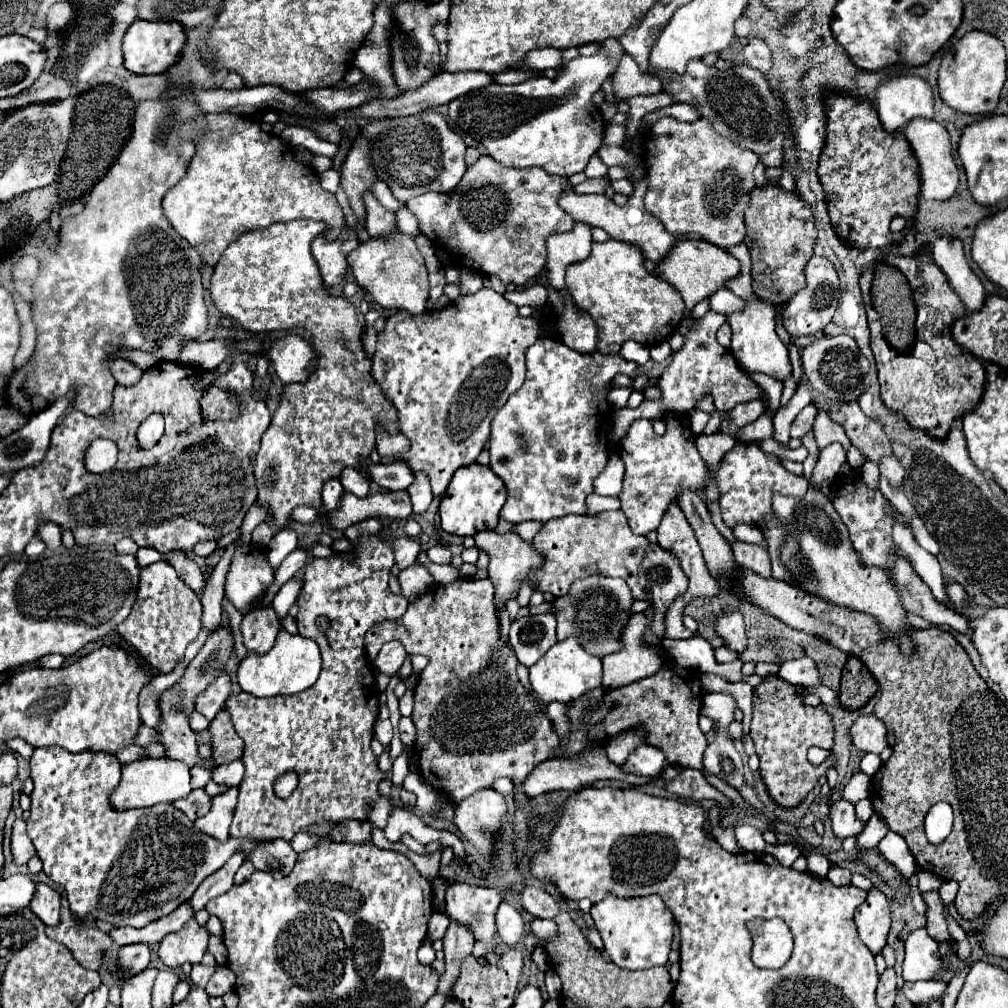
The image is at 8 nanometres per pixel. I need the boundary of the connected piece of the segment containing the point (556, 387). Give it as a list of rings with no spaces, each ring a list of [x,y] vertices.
[[[553,337],[537,339],[537,343],[527,349],[525,357],[527,377],[523,387],[511,395],[491,423],[489,467],[497,477],[503,479],[507,487],[507,501],[501,509],[501,519],[515,525],[531,519],[547,523],[553,517],[569,513],[587,515],[585,499],[595,493],[593,481],[603,473],[609,459],[607,425],[613,409],[607,401],[607,395],[613,389],[611,381],[617,373],[633,375],[637,371],[637,363],[625,361],[621,355],[605,355],[601,351],[581,355],[565,345],[559,345],[559,341]]]

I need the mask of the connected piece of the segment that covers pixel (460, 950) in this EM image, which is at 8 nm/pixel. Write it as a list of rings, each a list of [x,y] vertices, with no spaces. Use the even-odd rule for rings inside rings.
[[[451,923],[443,937],[445,973],[441,975],[441,981],[437,987],[439,995],[447,999],[453,997],[453,983],[457,983],[459,967],[471,951],[473,951],[473,935],[469,935],[469,927],[457,927],[457,923]]]

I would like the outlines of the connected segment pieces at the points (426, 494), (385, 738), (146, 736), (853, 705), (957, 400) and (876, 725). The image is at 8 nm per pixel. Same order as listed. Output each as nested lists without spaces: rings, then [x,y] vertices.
[[[417,471],[413,475],[413,483],[411,487],[407,489],[409,495],[411,495],[411,503],[413,503],[413,513],[423,513],[427,511],[431,499],[433,499],[433,493],[431,493],[431,483],[429,483],[429,477],[423,473],[423,471]]]
[[[377,721],[377,725],[375,725],[375,739],[377,739],[383,747],[389,747],[391,737],[393,737],[393,727],[391,727],[391,723],[387,723],[387,721]]]
[[[142,725],[137,737],[135,738],[134,744],[144,747],[151,743],[159,743],[159,739],[157,739],[157,731],[153,728]]]
[[[849,657],[841,677],[841,693],[839,693],[841,705],[849,711],[861,709],[877,693],[877,689],[879,683],[869,673],[869,669],[857,657]]]
[[[921,251],[921,253],[913,255],[913,257],[891,257],[889,265],[897,267],[911,285],[913,299],[915,299],[915,305],[917,305],[917,321],[915,321],[917,337],[915,337],[915,345],[913,345],[911,353],[909,355],[899,355],[899,353],[893,353],[891,347],[887,347],[885,337],[881,337],[879,331],[873,333],[871,349],[873,349],[875,361],[877,361],[877,369],[879,369],[881,401],[889,411],[903,413],[909,427],[921,429],[929,437],[943,441],[949,435],[949,431],[953,427],[953,421],[957,421],[963,415],[967,415],[969,411],[973,411],[977,407],[977,403],[981,401],[983,387],[985,387],[985,365],[981,361],[973,359],[973,355],[961,351],[957,347],[957,343],[953,341],[953,337],[951,337],[951,327],[953,327],[953,323],[957,319],[965,317],[965,307],[957,299],[953,289],[949,287],[945,275],[935,267],[935,263],[931,259],[931,253]]]
[[[873,713],[871,715],[861,715],[853,723],[853,727],[851,727],[851,739],[861,739],[861,749],[863,751],[881,753],[887,747],[885,725]]]

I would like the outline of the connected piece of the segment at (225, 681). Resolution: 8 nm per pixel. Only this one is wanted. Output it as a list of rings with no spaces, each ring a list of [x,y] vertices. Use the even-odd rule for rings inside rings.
[[[223,669],[219,671],[219,677],[215,677],[213,683],[195,697],[195,711],[199,711],[211,721],[217,715],[217,711],[223,709],[229,693],[231,693],[231,677]]]

